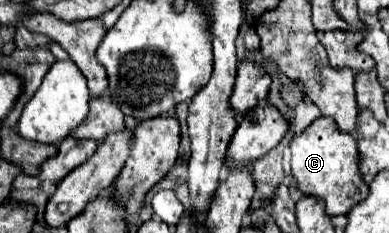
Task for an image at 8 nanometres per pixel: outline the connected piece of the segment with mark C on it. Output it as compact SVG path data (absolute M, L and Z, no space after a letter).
M319 117L303 129L299 137L291 141L291 175L301 195L311 195L325 201L325 213L329 217L347 215L349 209L369 195L369 186L357 167L359 153L353 135L345 135L337 129L331 117Z

